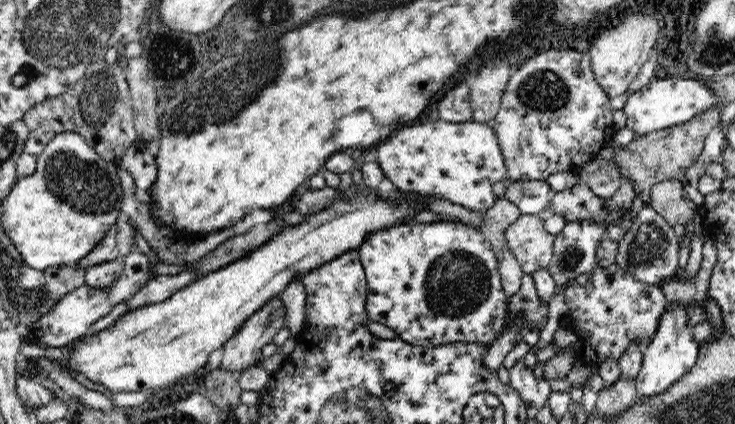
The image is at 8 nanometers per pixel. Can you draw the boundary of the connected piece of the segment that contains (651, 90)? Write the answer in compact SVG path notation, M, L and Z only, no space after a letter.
M652 79L648 86L632 93L623 108L626 113L627 124L634 134L642 136L652 131L664 130L676 124L684 124L694 119L702 112L709 110L715 103L716 95L708 89L708 86L698 84L696 80L660 80Z

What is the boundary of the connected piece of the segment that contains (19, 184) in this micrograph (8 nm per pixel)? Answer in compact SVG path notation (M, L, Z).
M61 132L45 144L37 157L34 174L18 179L2 203L1 226L32 268L44 270L54 265L79 262L106 236L116 218L122 215L123 194L117 167L116 163L102 159L84 138L74 132Z

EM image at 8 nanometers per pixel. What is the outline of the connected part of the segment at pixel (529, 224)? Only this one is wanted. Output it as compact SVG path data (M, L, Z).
M521 214L505 230L505 238L526 275L533 275L540 269L549 270L555 235L548 233L544 222L534 214Z

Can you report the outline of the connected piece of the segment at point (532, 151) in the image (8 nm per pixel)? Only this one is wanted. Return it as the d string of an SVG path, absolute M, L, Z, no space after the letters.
M549 49L528 59L510 78L501 98L500 111L491 123L507 166L509 182L546 181L556 172L575 172L596 159L600 150L610 145L616 131L612 111L610 97L595 80L588 54Z

